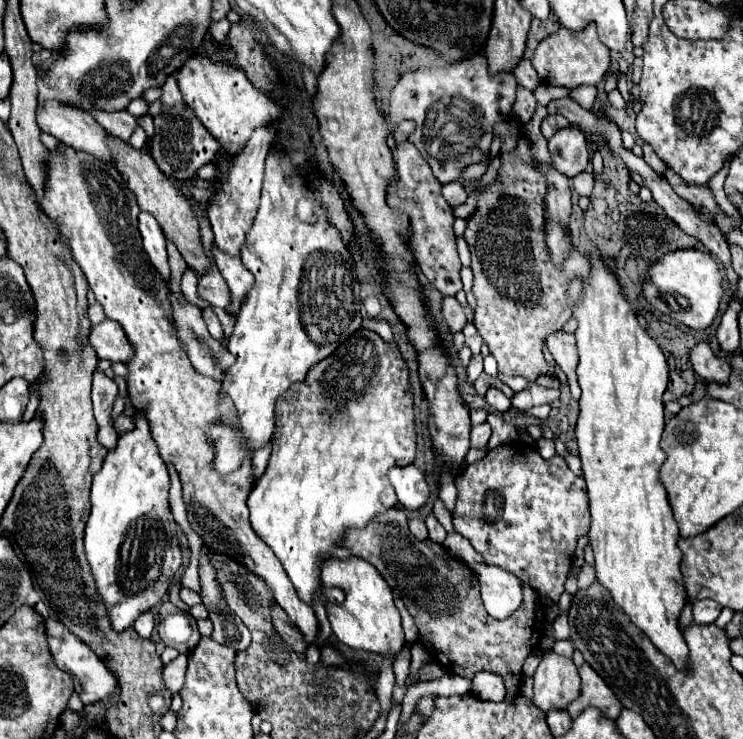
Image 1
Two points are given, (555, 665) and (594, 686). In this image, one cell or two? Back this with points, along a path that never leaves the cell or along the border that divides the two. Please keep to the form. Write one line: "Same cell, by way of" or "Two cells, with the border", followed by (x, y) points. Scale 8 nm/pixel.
Two cells, with the border (567, 709), (567, 706), (573, 700), (576, 700), (579, 697), (579, 694), (581, 693), (582, 680), (578, 669)

